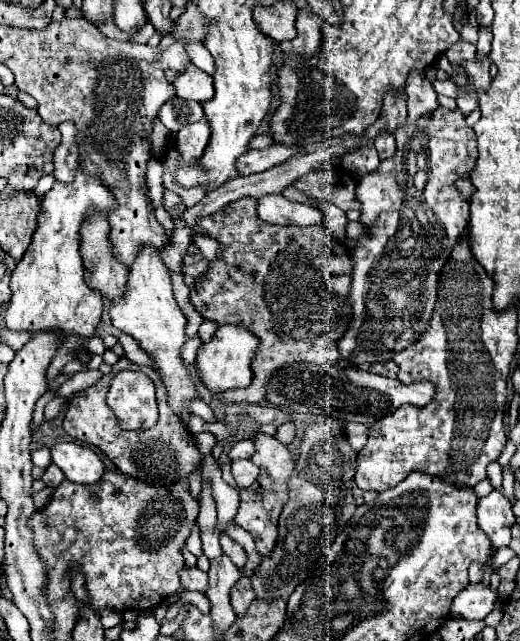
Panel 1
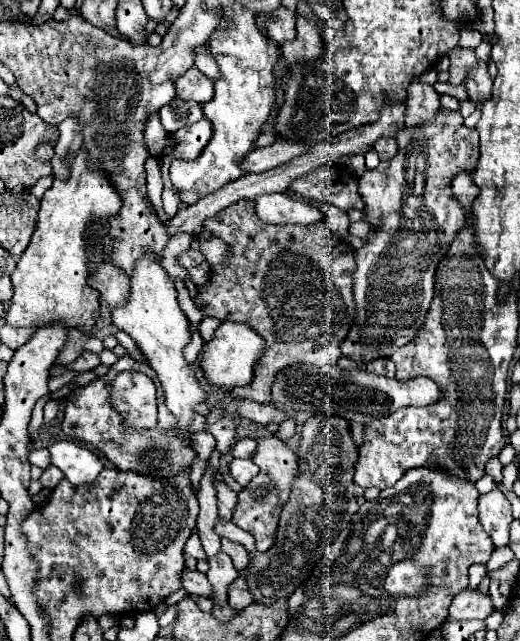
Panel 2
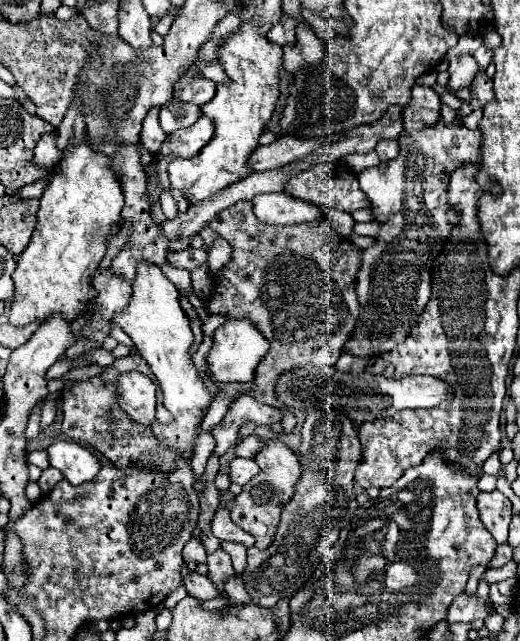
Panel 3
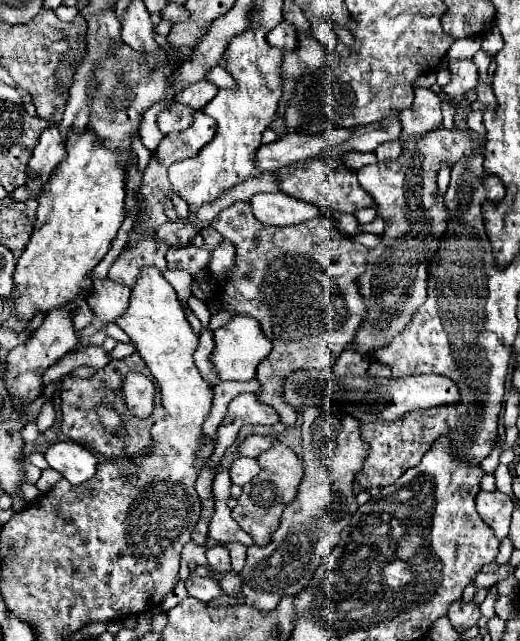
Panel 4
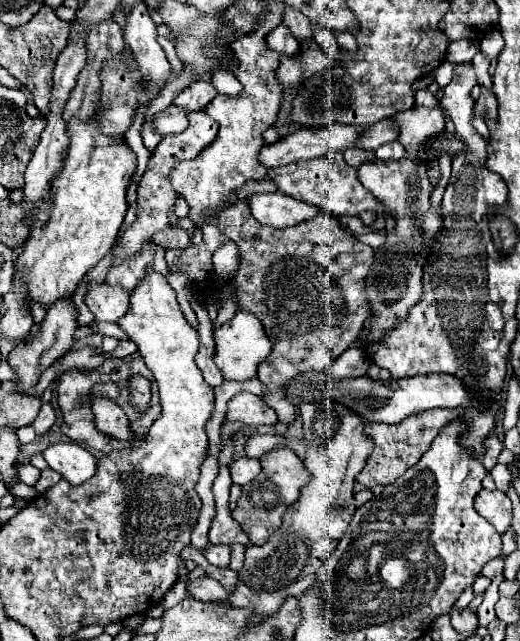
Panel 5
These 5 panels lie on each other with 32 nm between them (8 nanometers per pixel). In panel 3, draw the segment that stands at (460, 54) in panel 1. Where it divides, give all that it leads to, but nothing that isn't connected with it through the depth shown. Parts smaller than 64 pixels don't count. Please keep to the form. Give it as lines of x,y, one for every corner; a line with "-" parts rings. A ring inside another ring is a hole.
462,54
458,58
450,58
450,82
448,88
450,90
458,90
460,86
470,86
474,80
474,74
478,70
478,62
472,54

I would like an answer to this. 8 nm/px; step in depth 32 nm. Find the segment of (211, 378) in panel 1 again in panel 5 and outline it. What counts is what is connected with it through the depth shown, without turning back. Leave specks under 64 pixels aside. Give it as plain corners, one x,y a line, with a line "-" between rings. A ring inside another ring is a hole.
238,310
236,316
222,324
220,328
214,330
214,340
216,340
216,352
214,352
214,362
222,372
224,380
250,380
256,376
256,366
272,352
272,342
268,340
260,320
244,310

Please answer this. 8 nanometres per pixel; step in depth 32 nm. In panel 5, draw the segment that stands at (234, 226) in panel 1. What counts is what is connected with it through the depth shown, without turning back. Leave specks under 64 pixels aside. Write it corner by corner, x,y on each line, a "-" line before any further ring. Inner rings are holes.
234,202
228,210
222,210
218,216
218,230
232,242
238,244
240,250
240,266
232,276
232,300
238,304
238,310
252,312
260,318
266,336
270,338
272,352
270,356
258,364
258,380
268,388
262,394
262,400
272,406
278,414
278,420
284,424
294,422
296,406
286,402
284,384
300,372
308,370
326,370
334,364
334,360
348,350
370,314
366,306
364,292
364,276
372,266
374,250
362,242
358,242
350,232
346,232
340,220
332,214
320,212
316,218
300,222
290,228
270,228
260,224
252,214
248,202

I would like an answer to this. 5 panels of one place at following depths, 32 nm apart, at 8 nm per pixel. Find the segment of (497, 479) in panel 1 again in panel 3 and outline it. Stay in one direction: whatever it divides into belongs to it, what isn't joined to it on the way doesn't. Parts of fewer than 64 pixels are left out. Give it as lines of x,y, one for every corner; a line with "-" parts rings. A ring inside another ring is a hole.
496,452
496,454
492,454
492,456
484,462
484,466
482,466
484,474
492,474
492,476
496,476
496,478
498,478
500,468
502,468
502,464
500,464
500,460
498,460
498,452

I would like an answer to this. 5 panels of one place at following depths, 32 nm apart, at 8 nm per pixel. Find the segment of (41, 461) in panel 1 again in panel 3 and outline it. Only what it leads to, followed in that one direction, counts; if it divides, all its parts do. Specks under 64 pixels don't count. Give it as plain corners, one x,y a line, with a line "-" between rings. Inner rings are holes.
38,450
38,452
30,452
30,456
28,456
28,462
30,462
30,464
34,464
34,466
38,466
38,468
42,468
42,470
50,466
46,450

